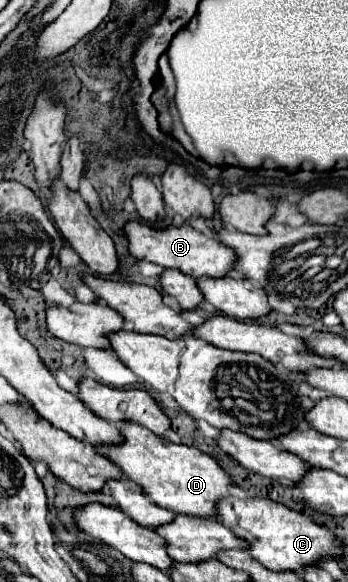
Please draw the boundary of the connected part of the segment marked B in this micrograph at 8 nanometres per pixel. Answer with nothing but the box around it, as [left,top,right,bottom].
[126,221,238,279]

